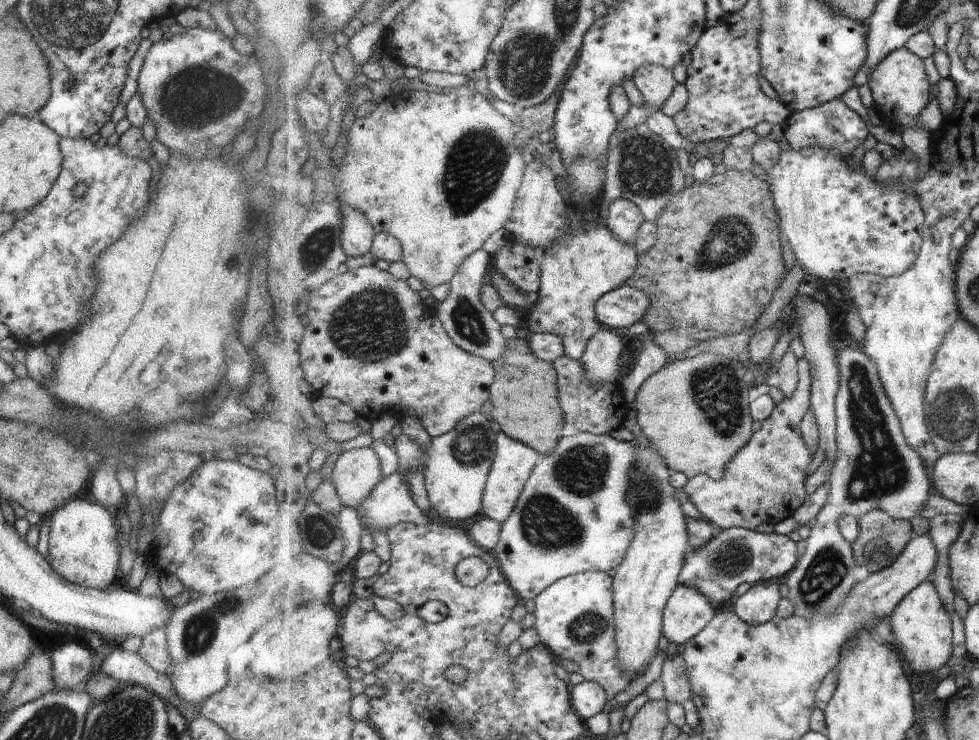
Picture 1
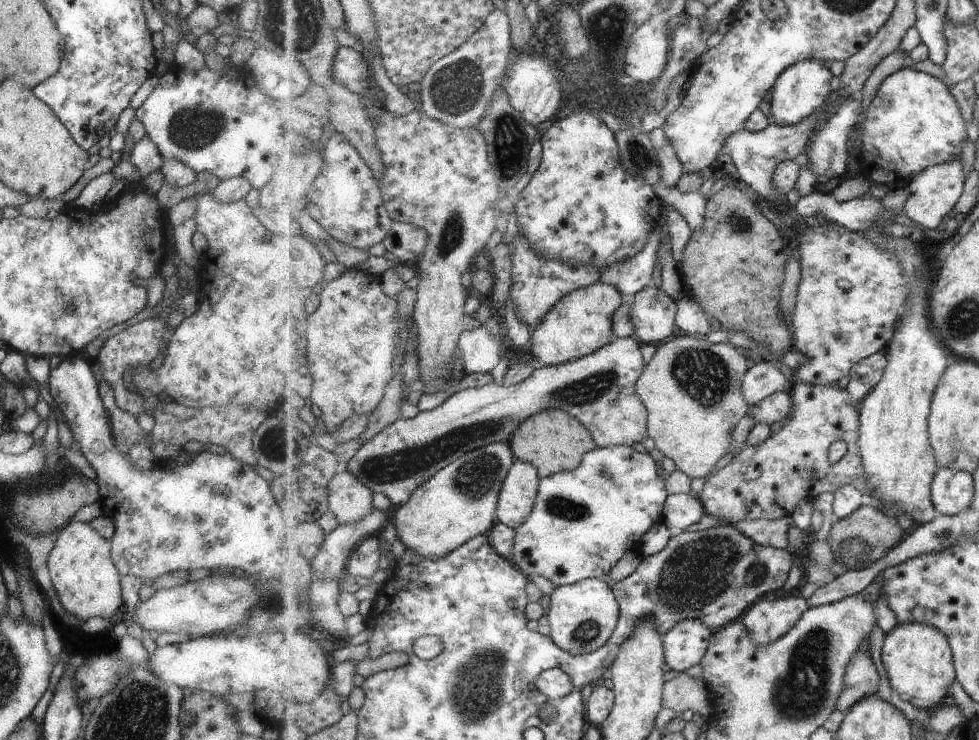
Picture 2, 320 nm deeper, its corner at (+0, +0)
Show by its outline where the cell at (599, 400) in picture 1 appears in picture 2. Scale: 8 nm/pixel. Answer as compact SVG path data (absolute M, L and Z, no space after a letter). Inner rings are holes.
M636 336L617 337L595 354L556 367L545 365L521 384L506 387L503 384L489 383L482 387L467 387L430 411L421 411L412 419L400 418L391 423L364 443L344 469L353 473L373 492L384 494L390 500L392 508L396 508L405 505L413 492L443 468L452 462L465 459L467 453L491 443L509 443L523 421L543 411L561 409L568 412L591 431L599 448L633 446L635 442L643 442L649 436L649 412L636 391L636 384L645 368L645 360L641 363L641 345Z

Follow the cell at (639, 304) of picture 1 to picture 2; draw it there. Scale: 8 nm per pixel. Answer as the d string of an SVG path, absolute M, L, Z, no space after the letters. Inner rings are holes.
M651 286L636 295L624 296L632 308L635 336L642 345L659 346L676 332L678 304L663 292Z

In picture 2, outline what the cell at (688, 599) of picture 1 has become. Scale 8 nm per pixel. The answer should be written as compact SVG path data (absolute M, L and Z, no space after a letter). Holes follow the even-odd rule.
M687 619L664 636L666 664L684 673L701 663L715 636L715 630L700 620Z

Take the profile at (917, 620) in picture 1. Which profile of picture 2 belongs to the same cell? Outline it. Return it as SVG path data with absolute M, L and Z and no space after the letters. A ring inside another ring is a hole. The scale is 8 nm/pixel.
M927 623L896 625L886 634L881 662L888 683L900 698L907 700L919 710L925 710L928 714L935 712L937 706L951 695L950 688L957 682L954 652L950 640L943 631Z

